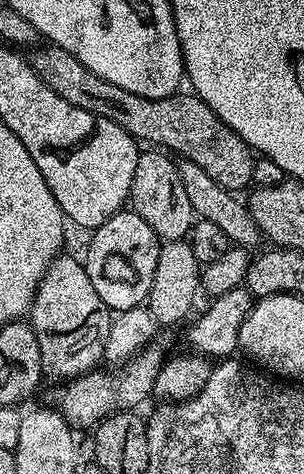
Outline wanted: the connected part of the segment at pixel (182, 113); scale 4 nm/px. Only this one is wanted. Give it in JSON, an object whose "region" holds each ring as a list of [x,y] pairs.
{"region":[[[45,43],[34,48],[30,53],[33,54],[28,54],[27,60],[35,75],[39,75],[39,79],[43,79],[43,83],[47,83],[47,87],[51,87],[55,95],[67,99],[71,107],[83,107],[83,111],[91,111],[91,115],[111,119],[111,123],[123,127],[123,131],[127,131],[138,142],[146,141],[149,144],[146,146],[160,147],[178,158],[203,167],[203,171],[207,171],[207,175],[211,175],[211,179],[215,179],[219,187],[230,191],[241,191],[245,184],[248,186],[252,182],[255,160],[253,150],[242,137],[235,131],[231,131],[231,127],[227,127],[227,123],[223,123],[223,119],[219,119],[219,115],[215,115],[215,111],[211,111],[211,107],[207,107],[207,103],[200,101],[192,92],[178,91],[171,97],[131,95],[131,91],[123,91],[123,87],[115,87],[115,83],[107,83],[107,79],[99,79],[95,71],[87,71],[87,67],[83,67],[83,63],[75,59],[75,55],[63,51],[57,45]]]}

